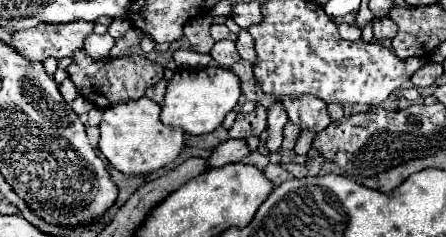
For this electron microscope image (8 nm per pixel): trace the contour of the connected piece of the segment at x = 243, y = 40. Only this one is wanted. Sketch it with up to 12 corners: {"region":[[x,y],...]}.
{"region":[[246,29],[238,33],[236,47],[242,59],[256,63],[256,49]]}

